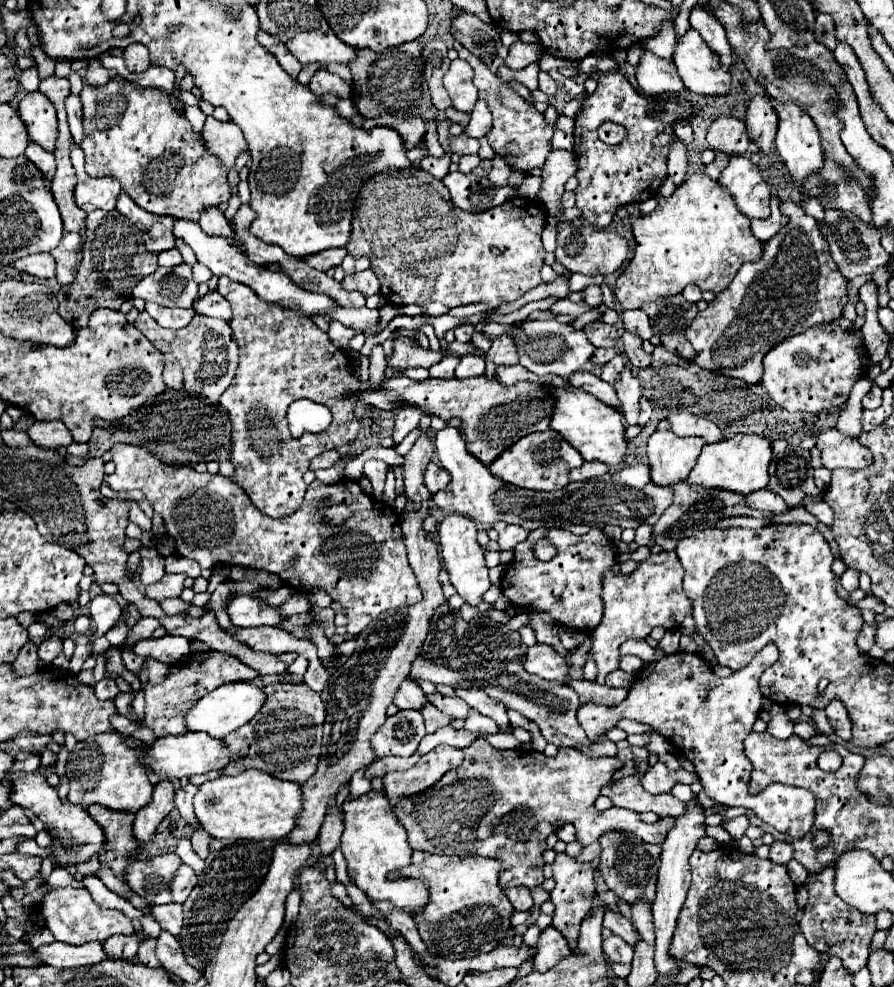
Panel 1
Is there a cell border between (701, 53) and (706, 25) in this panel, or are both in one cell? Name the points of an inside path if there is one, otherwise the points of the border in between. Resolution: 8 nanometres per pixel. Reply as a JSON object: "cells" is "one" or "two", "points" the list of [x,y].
{"cells":"two","points":[[691,26],[700,33],[702,39],[712,48],[712,51],[716,52],[717,56],[720,56],[723,68],[726,71],[732,71]]}

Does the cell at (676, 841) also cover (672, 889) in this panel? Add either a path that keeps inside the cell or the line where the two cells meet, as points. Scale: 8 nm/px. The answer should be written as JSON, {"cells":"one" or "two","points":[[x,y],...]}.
{"cells":"one","points":[[677,864]]}

